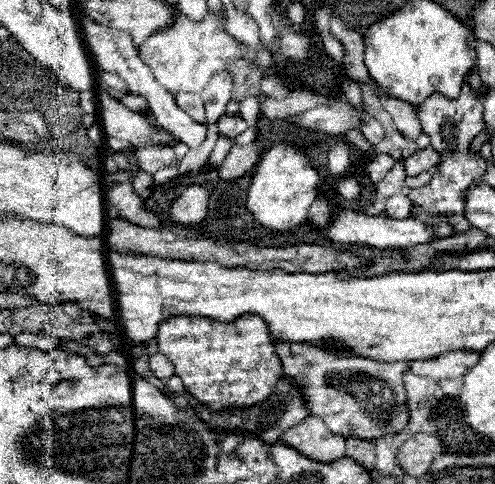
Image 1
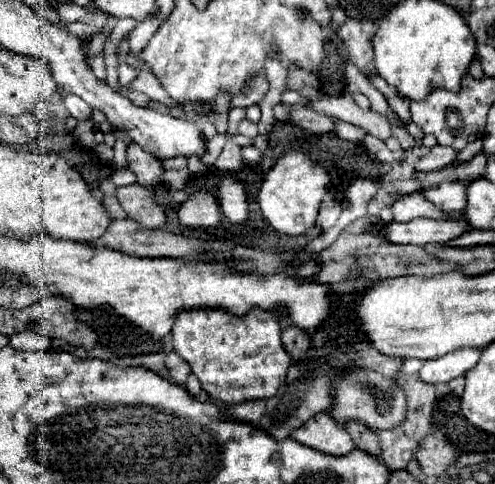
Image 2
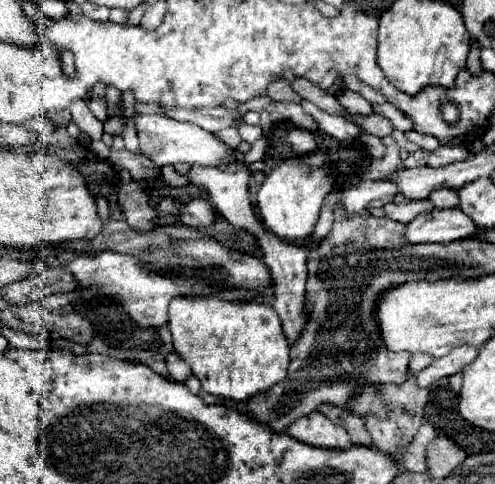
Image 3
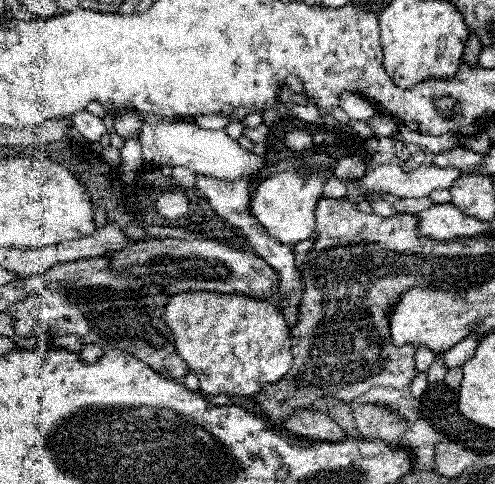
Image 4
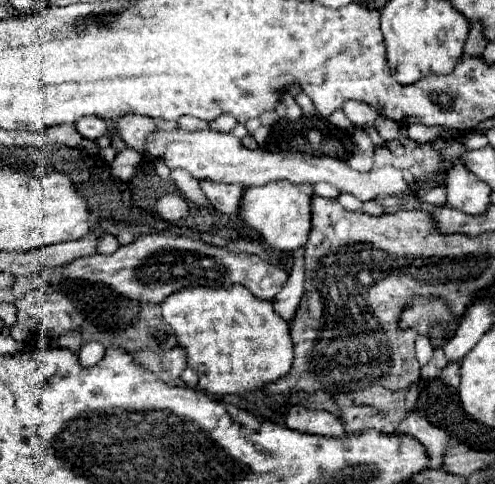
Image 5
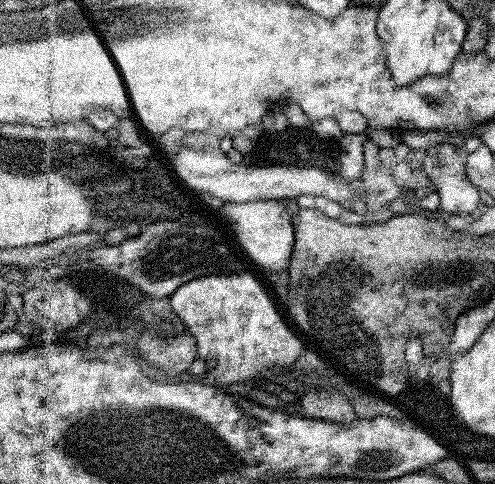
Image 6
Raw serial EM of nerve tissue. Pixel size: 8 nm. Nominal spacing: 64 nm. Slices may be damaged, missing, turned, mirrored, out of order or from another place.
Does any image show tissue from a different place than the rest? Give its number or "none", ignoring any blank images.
none

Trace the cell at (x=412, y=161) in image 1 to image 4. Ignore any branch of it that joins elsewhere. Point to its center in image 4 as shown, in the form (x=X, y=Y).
(x=464, y=159)

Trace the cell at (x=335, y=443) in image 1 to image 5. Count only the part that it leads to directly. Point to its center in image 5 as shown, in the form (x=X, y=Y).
(x=298, y=419)

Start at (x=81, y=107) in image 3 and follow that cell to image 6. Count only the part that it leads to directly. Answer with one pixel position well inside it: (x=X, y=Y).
(x=105, y=123)

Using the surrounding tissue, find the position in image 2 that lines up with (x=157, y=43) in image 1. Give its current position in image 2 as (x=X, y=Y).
(x=168, y=43)

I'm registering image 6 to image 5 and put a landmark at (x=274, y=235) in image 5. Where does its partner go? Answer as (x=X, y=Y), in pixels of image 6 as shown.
(x=257, y=249)

